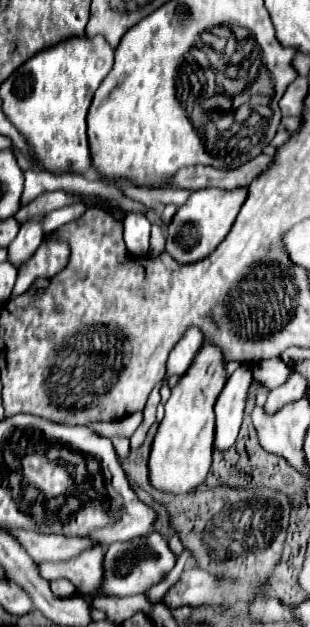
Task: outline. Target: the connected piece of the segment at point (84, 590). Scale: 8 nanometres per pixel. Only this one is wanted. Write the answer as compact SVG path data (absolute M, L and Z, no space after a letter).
M93 546L69 562L41 562L41 574L45 574L45 580L49 582L67 578L77 586L81 594L99 596L105 574L101 546Z

